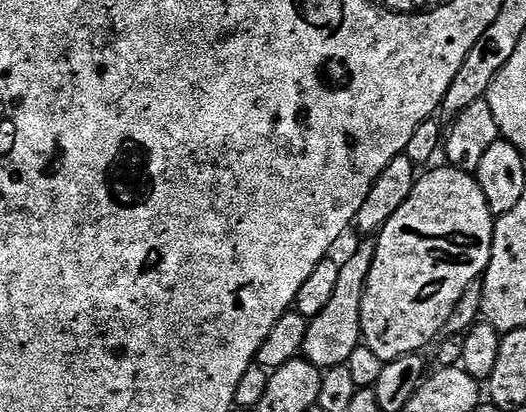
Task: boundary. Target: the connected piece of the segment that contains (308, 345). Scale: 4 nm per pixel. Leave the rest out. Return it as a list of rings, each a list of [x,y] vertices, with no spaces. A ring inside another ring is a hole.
[[[369,243],[369,245],[361,246],[347,262],[344,260],[339,266],[337,288],[333,291],[333,299],[329,299],[329,304],[325,306],[325,311],[321,311],[321,315],[310,318],[307,322],[302,356],[320,371],[326,371],[338,365],[346,365],[349,355],[353,355],[355,348],[361,344],[363,336],[361,303],[374,258],[375,245]]]

